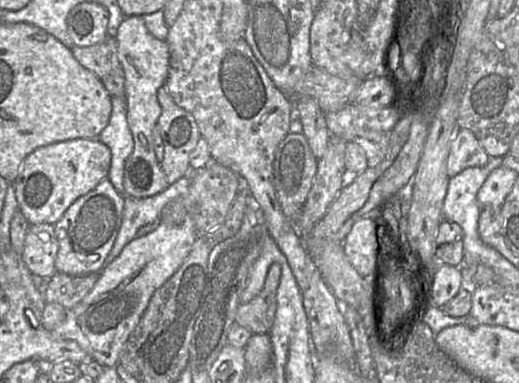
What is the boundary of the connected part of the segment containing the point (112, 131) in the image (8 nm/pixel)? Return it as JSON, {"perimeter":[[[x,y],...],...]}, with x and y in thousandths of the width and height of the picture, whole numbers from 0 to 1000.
{"perimeter":[[[214,253],[216,290],[206,329],[187,355],[214,397],[206,467],[239,512],[237,457],[241,423],[256,392],[256,358],[245,324],[243,266],[235,253]]]}

